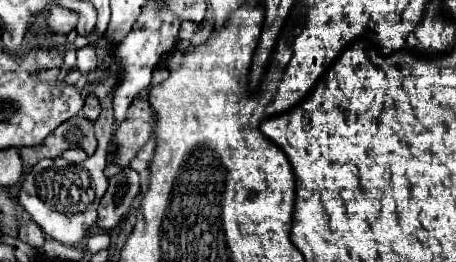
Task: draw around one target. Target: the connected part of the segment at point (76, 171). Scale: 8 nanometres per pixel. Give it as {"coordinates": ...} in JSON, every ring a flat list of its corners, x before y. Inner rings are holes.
{"coordinates":[[108,77,98,87,92,87,92,91,98,95,102,113,98,121,94,123,96,135,98,135,98,149,96,153,82,161,82,163,66,163,62,157,56,159,44,159,36,163,22,179,18,203,28,211,28,215,34,219,34,223,54,241,60,241,64,245,76,245,80,243,88,229,96,223,96,209,100,199,104,197,108,189,108,177,104,175,106,167,106,149,110,147,110,135,112,135,112,93,114,93,116,79]]}

